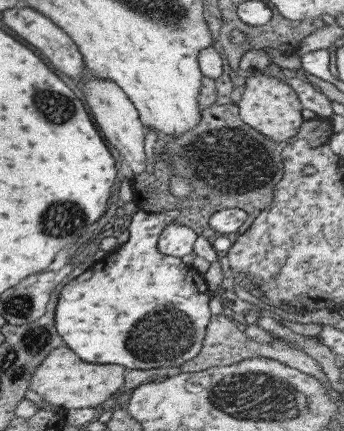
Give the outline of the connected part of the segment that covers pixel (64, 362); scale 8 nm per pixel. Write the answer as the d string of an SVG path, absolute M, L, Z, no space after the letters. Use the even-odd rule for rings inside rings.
M64 343L46 355L36 366L29 381L29 389L34 390L48 404L62 409L94 408L109 399L114 391L120 393L127 370L121 365L96 365L81 361Z

